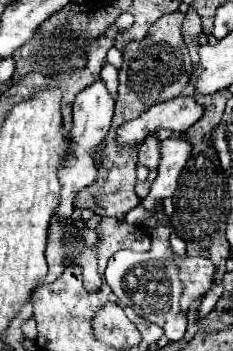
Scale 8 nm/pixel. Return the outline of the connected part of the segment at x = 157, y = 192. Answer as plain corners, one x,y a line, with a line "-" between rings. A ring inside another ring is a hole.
182,134
180,138
168,138
162,140
162,160
158,166
158,176
152,184
152,190
145,198
141,205
148,211
154,208
156,200
164,200
164,198
172,198
176,184
178,184
178,176
184,170
186,162
190,160
190,142
186,140
186,136

